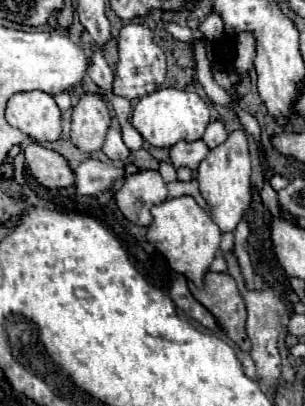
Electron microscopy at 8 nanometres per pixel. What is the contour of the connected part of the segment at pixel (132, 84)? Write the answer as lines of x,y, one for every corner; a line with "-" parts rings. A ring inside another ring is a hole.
140,23
124,25
120,29
120,37
118,37
118,53
120,53
120,61
118,61
116,79
114,79
116,95
122,95
126,99
138,99
138,97
144,97
144,95
156,91
156,87
164,81
166,55
156,45
154,33
150,31
150,27
140,25

